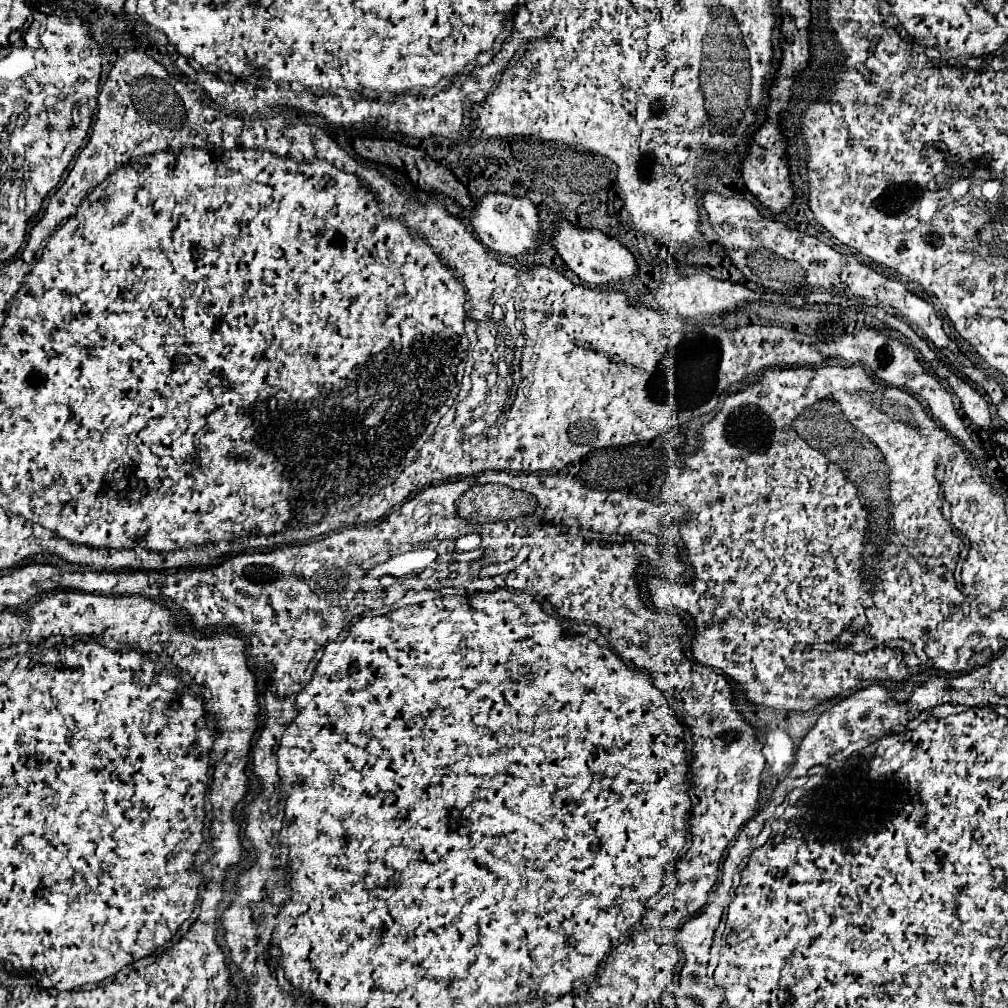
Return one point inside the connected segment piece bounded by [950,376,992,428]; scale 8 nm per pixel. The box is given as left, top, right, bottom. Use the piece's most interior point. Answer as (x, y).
(975, 407)

